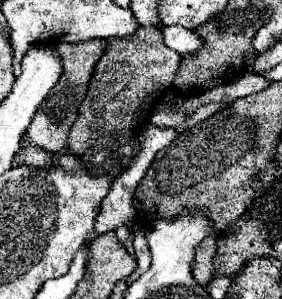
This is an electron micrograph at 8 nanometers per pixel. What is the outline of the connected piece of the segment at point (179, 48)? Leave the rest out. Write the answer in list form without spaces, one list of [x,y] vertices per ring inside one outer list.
[[[164,27],[164,41],[180,57],[188,57],[188,53],[198,53],[200,49],[200,35],[184,27]]]

